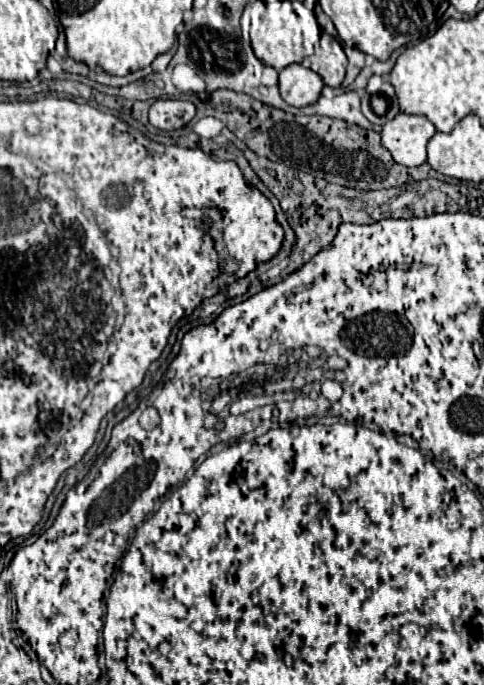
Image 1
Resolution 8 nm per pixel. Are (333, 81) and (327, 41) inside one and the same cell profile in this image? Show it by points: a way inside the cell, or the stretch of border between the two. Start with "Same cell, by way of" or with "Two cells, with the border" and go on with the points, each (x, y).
Same cell, by way of (322, 62)

